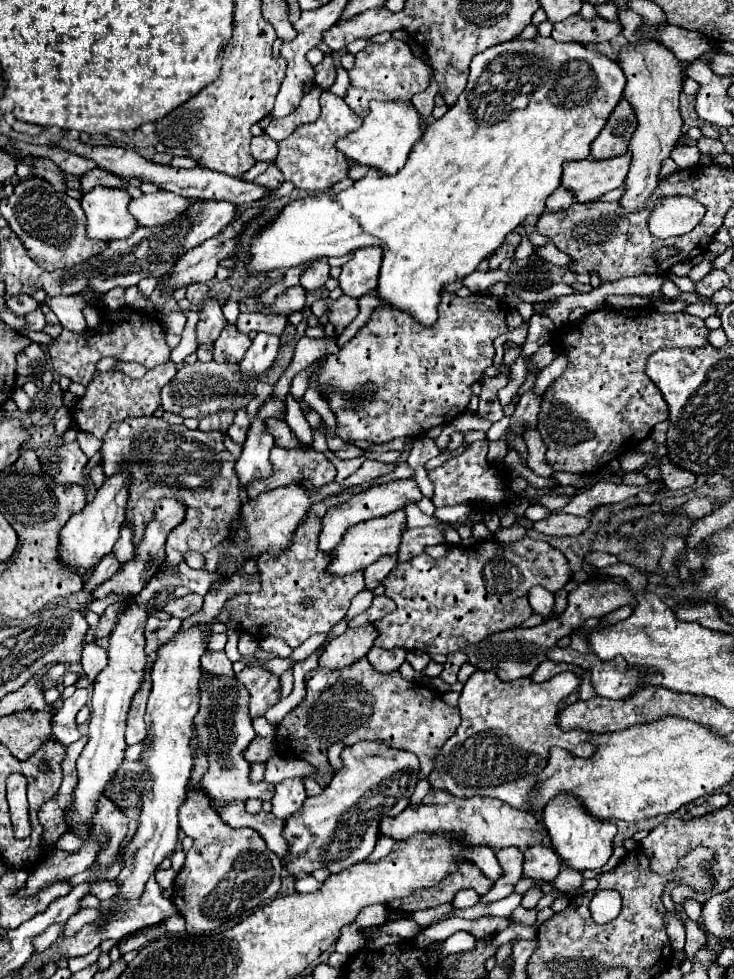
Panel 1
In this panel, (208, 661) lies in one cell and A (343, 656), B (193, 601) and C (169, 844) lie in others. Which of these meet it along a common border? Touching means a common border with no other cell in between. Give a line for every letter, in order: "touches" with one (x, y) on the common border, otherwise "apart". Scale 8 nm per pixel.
A: apart
B: apart
C: touches (200, 663)

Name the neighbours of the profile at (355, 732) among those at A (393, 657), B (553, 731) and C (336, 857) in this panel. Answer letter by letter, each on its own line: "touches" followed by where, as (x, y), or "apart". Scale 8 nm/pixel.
A: touches (375, 669)
B: touches (445, 740)
C: touches (393, 749)

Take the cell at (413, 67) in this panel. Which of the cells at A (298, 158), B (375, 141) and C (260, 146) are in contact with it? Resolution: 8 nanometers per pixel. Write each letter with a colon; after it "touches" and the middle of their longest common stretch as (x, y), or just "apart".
A: touches (352, 109)
B: touches (384, 101)
C: apart

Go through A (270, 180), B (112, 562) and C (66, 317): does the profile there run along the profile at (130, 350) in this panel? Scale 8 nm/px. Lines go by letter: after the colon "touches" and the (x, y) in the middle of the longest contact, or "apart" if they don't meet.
A: apart
B: apart
C: touches (75, 330)

